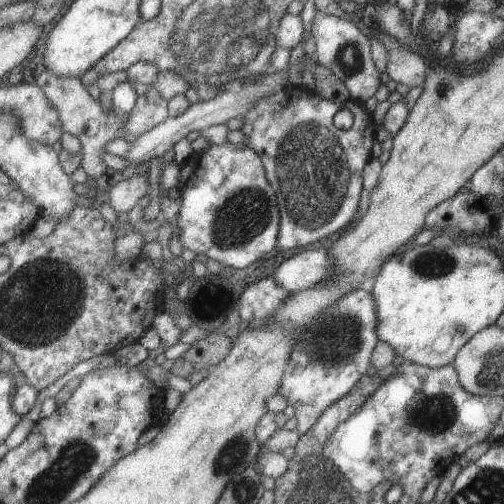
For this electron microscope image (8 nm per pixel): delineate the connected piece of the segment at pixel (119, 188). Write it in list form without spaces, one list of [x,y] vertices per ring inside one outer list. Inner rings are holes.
[[[127,173],[114,176],[108,193],[108,205],[114,212],[128,212],[138,204],[138,200],[147,195],[148,183],[145,176]]]

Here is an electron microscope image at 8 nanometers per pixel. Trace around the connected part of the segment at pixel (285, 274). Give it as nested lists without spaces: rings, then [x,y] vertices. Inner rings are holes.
[[[325,249],[307,250],[283,259],[275,267],[271,278],[288,293],[294,293],[334,275],[334,267],[330,264]]]

